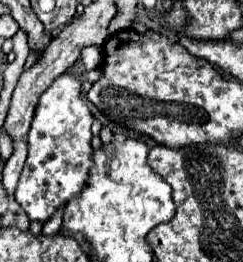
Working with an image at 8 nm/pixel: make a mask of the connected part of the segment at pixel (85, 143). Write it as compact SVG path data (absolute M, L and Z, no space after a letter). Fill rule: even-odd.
M72 74L58 76L38 100L34 120L28 132L28 158L16 188L16 202L24 208L30 222L46 224L56 210L64 208L90 178L92 168L92 126L94 118L88 110L88 102L80 96L80 80Z

